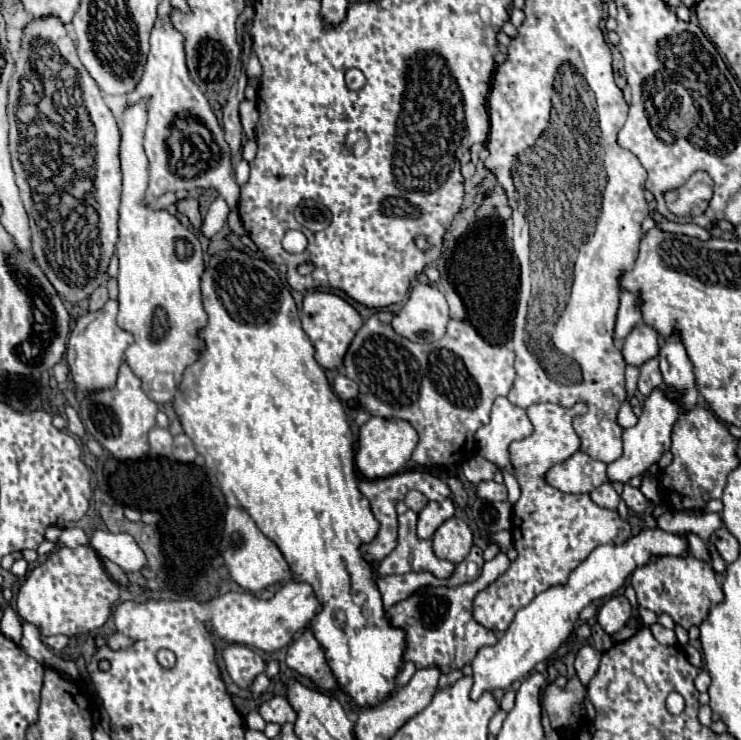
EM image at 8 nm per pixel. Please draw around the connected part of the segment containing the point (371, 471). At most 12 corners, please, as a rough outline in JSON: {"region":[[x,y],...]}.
{"region":[[372,416],[360,426],[364,478],[398,474],[418,444],[406,420]]}

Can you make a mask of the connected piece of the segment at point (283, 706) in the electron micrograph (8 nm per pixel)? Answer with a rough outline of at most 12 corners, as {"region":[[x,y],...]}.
{"region":[[284,696],[264,702],[258,712],[266,722],[286,724],[296,712]]}

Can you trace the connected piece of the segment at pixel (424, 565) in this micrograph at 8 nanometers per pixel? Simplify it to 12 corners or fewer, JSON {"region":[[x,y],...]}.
{"region":[[418,514],[398,516],[398,546],[378,574],[428,570],[450,576],[454,564],[416,536]]}

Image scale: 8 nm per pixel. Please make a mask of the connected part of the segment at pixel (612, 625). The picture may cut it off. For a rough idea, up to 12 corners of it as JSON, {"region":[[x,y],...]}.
{"region":[[618,594],[598,610],[598,624],[612,636],[628,624],[632,608]]}

